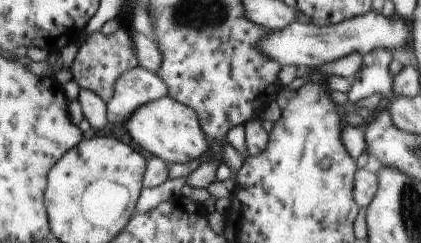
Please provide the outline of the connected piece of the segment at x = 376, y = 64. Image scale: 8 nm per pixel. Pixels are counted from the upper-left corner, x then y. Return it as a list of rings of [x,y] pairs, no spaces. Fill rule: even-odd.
[[[375,49],[362,56],[359,70],[351,78],[351,86],[345,93],[346,102],[350,105],[357,100],[378,92],[387,98],[391,94],[392,74],[388,71],[388,64],[394,54],[387,49]]]

